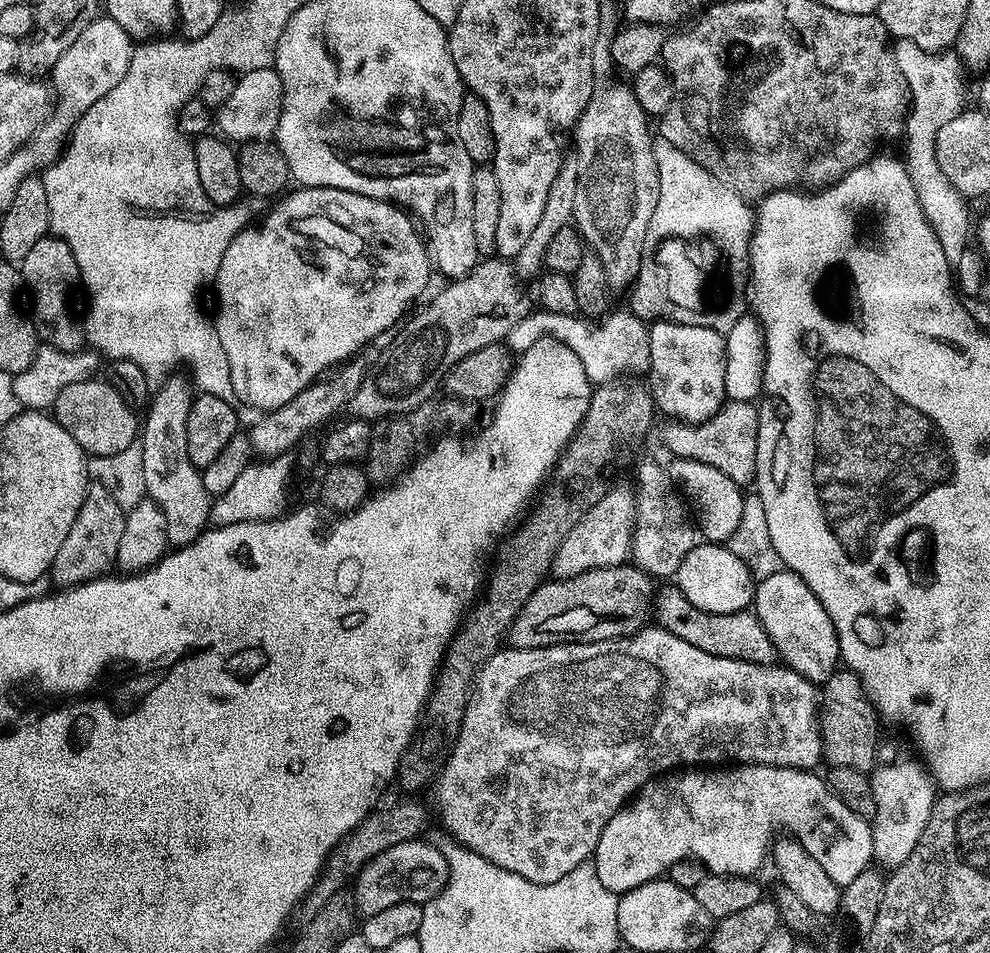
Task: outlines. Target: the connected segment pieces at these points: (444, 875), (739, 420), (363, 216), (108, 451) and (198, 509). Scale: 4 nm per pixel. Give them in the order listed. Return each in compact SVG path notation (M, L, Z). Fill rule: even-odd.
M417 838L407 840L406 842L398 842L396 846L390 846L390 850L382 850L382 854L378 854L370 861L370 871L365 870L359 873L356 884L356 893L351 893L350 899L357 913L361 912L361 917L367 918L378 914L381 910L386 910L390 906L394 906L398 902L406 902L413 900L416 904L424 904L429 900L433 900L439 892L443 890L448 881L448 867L446 866L446 858L442 858L442 854L427 839Z
M725 399L723 406L706 422L672 422L669 425L664 432L664 444L673 452L673 457L706 462L706 466L722 470L726 478L741 486L751 485L755 481L760 409L753 401Z
M300 186L295 190L297 192L289 191L287 194L281 195L273 203L277 204L269 212L267 209L259 219L242 229L233 238L230 246L226 246L226 254L222 254L222 266L218 266L218 274L214 281L218 300L218 316L214 318L215 331L218 334L218 342L222 342L226 362L230 362L230 382L234 386L236 400L239 403L249 404L252 408L260 408L261 413L272 412L278 406L286 406L286 402L290 402L290 398L294 398L294 394L302 394L302 390L306 390L306 386L315 384L317 380L321 379L327 373L324 371L331 364L340 366L351 361L355 357L352 355L359 348L366 347L375 336L382 335L387 328L395 329L405 319L409 309L413 307L412 299L427 286L428 275L434 272L429 249L422 236L422 241L420 241L420 236L416 233L417 225L415 223L412 225L408 221L409 213L401 210L397 205L387 200L366 198L357 192L347 192L337 188Z
M93 378L74 382L74 386L66 386L62 394L53 402L51 415L82 446L89 457L118 454L138 440L138 416L126 402L122 402L122 394L114 390L114 386L104 378Z
M167 379L151 399L147 409L148 417L142 420L142 435L139 442L142 446L142 467L145 474L145 490L147 499L154 501L166 518L166 534L169 545L184 548L194 542L209 527L212 515L213 497L209 496L206 486L202 486L201 469L190 462L190 454L186 454L186 418L190 414L190 406L194 399L193 389L185 380Z

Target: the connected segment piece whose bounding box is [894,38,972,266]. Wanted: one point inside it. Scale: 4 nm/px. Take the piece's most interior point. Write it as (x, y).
(936, 91)

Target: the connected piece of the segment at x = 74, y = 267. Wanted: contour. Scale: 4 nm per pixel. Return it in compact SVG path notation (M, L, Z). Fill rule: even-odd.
M51 234L44 236L27 252L26 258L19 261L18 267L23 287L32 295L30 319L36 328L37 337L43 343L49 344L51 348L57 348L63 352L81 351L86 344L86 333L81 317L79 315L76 317L76 312L72 309L72 299L76 296L76 288L78 292L81 287L80 271L78 262L74 262L74 254L70 254L70 246L66 246L66 242L62 242L57 236Z

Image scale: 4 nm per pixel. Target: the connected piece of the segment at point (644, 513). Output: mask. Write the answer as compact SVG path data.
M663 463L641 466L640 489L636 488L634 493L636 523L632 530L631 563L653 578L675 577L678 566L682 566L682 558L698 543L697 525Z

